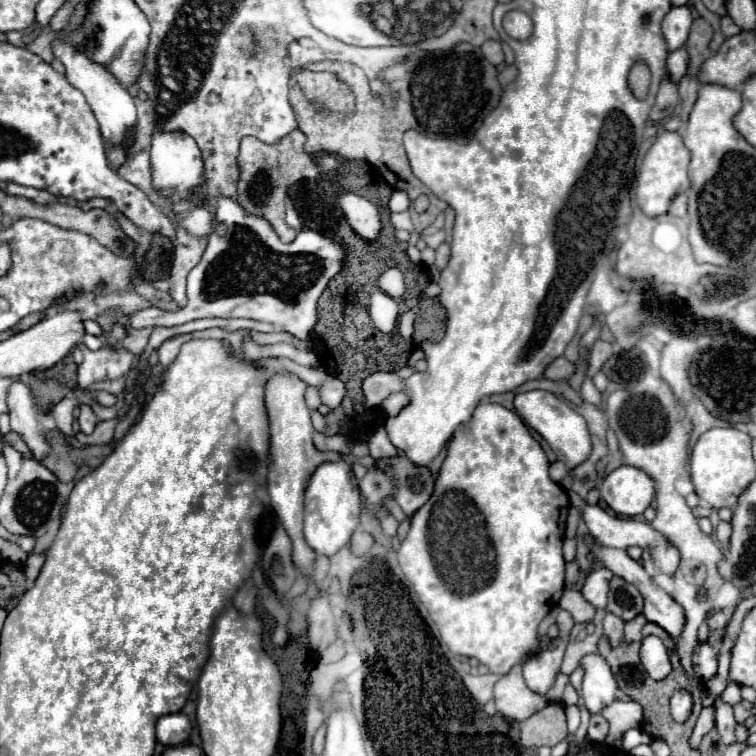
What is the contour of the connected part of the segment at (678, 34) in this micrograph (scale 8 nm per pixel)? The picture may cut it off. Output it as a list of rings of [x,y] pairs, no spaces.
[[[672,7],[670,13],[662,21],[662,35],[666,39],[668,51],[676,51],[686,41],[686,35],[690,31],[692,15],[688,7]]]

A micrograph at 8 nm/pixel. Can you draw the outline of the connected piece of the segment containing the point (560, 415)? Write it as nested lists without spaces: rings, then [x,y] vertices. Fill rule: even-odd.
[[[526,391],[516,395],[514,407],[518,415],[524,419],[524,423],[530,425],[534,431],[538,431],[542,439],[546,439],[550,449],[558,455],[560,461],[568,465],[568,469],[574,469],[576,465],[588,459],[592,445],[590,445],[590,433],[586,421],[564,399],[556,397],[550,391]]]

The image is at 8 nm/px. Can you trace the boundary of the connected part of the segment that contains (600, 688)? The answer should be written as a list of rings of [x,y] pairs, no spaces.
[[[598,653],[584,655],[580,659],[580,667],[584,669],[582,681],[582,697],[584,705],[590,713],[602,711],[602,707],[610,705],[616,699],[616,679],[610,671],[610,665]]]

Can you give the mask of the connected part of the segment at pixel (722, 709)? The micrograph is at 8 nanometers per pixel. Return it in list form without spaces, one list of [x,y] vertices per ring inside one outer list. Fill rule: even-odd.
[[[716,701],[716,727],[720,731],[720,737],[722,737],[722,743],[724,745],[732,745],[736,743],[736,735],[734,735],[734,729],[736,729],[736,719],[734,719],[734,709],[732,705],[724,703],[724,701]]]

